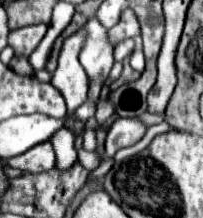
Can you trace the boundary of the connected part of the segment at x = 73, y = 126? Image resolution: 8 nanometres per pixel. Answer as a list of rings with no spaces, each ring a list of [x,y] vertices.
[[[81,27],[63,43],[61,53],[59,53],[59,67],[51,79],[51,83],[61,91],[61,95],[67,101],[67,115],[65,115],[67,125],[65,127],[69,131],[85,131],[85,121],[79,121],[73,117],[75,109],[87,99],[89,79],[79,63],[79,49],[83,47],[85,39],[87,39],[87,29]]]

